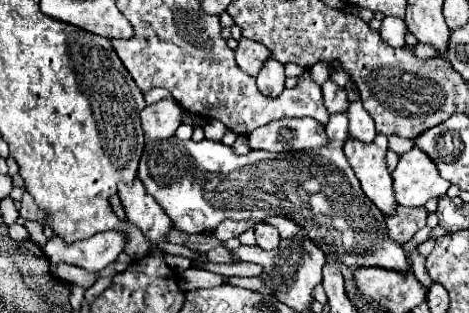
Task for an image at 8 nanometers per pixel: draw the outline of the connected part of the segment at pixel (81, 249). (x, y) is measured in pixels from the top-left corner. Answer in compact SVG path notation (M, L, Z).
M118 231L98 233L90 239L76 241L74 245L66 245L60 237L52 237L42 253L50 263L68 263L86 269L88 273L98 273L124 251L126 237Z

